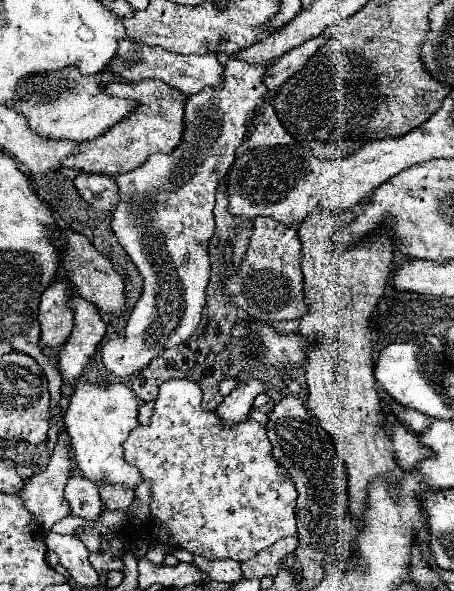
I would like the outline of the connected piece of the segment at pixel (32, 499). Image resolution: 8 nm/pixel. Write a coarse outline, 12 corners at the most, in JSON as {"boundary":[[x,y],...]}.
{"boundary":[[63,426],[45,472],[21,490],[27,508],[49,530],[71,516],[65,484],[71,440]]}

